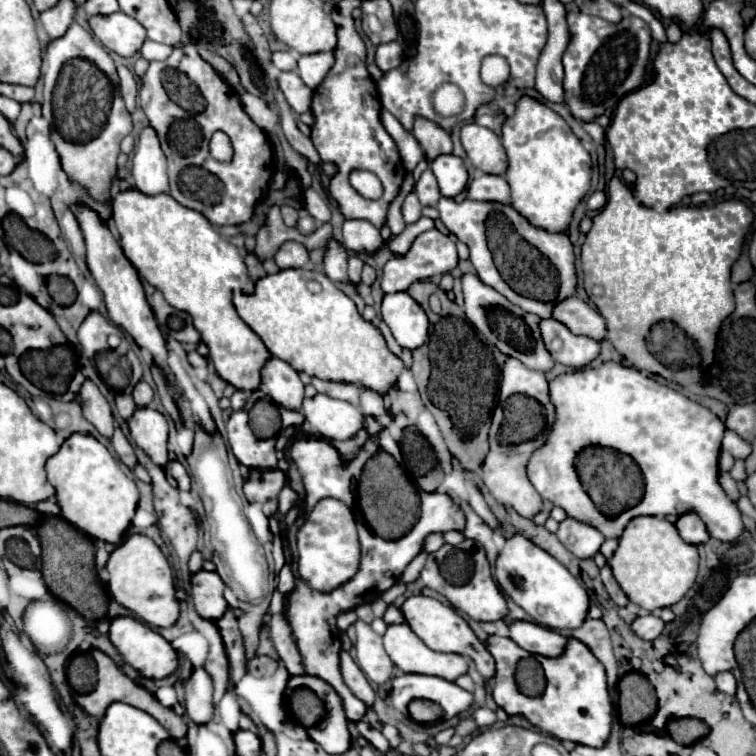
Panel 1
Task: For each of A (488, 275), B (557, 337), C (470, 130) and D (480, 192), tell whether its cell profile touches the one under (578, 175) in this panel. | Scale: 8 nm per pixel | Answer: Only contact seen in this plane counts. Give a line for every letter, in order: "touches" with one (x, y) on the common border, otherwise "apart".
A: touches (533, 224)
B: apart
C: touches (505, 153)
D: touches (509, 188)

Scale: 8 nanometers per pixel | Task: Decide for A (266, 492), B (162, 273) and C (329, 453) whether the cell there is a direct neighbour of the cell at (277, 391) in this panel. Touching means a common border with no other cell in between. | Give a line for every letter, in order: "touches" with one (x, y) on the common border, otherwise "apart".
A: apart
B: touches (259, 372)
C: apart

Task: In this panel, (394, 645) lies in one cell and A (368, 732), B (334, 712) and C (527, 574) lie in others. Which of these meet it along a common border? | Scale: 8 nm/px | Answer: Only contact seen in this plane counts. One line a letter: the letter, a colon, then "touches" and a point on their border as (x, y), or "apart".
A: apart
B: apart
C: apart

